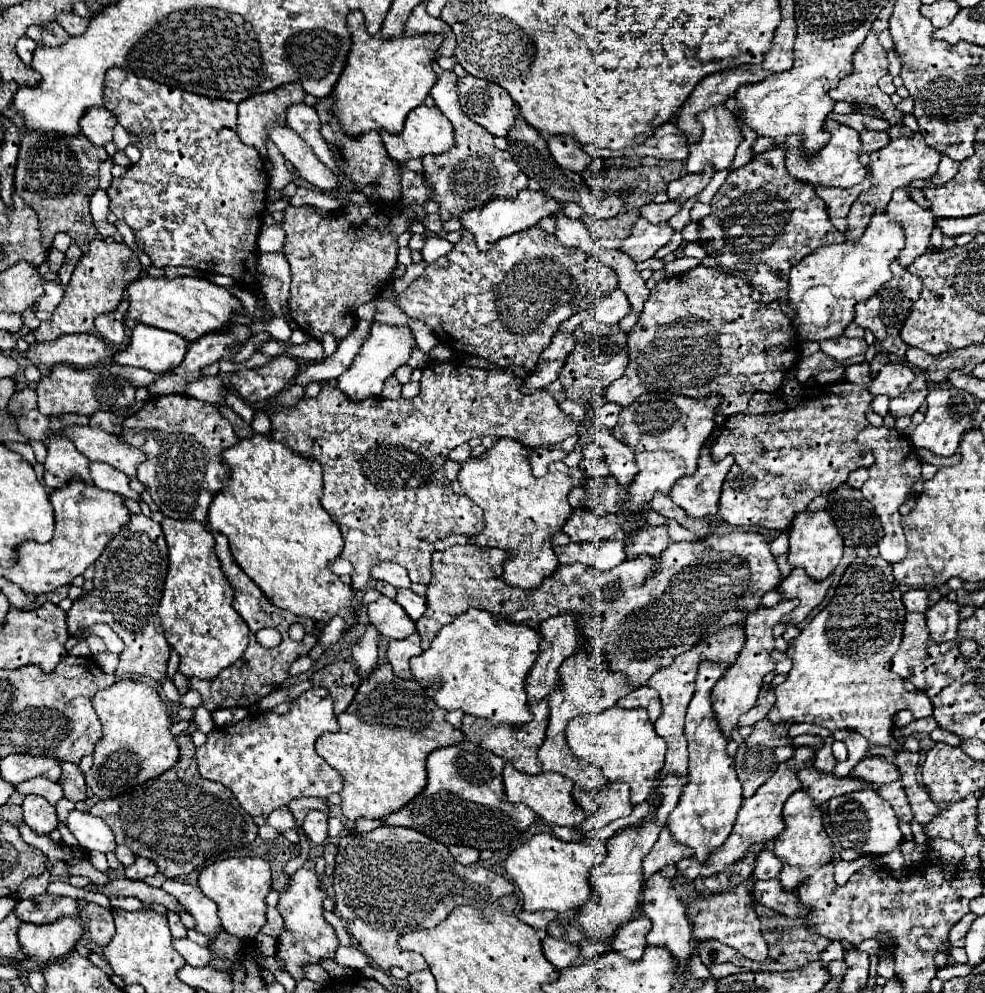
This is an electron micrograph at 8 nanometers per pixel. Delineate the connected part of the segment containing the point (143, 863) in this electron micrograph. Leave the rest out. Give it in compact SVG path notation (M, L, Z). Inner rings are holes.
M137 856L135 862L131 866L125 868L125 878L129 880L143 880L145 876L155 876L159 870L155 868L155 862L143 858L143 856Z

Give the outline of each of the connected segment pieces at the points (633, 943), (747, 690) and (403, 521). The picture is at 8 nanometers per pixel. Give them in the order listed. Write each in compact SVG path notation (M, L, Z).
M637 916L635 922L627 922L625 930L621 930L615 936L613 950L631 962L639 960L645 952L645 946L647 946L645 936L649 934L649 930L651 930L651 920L647 916Z
M783 600L779 602L775 608L767 610L767 608L759 608L755 614L749 614L745 620L745 646L735 662L735 666L731 666L713 686L711 690L711 702L713 702L713 712L715 712L715 720L723 732L723 736L727 740L731 740L731 732L733 728L737 728L737 720L741 714L745 714L747 710L751 710L757 702L757 694L761 690L763 684L763 676L767 672L773 670L773 660L771 660L771 652L773 652L773 628L775 624L789 614L793 608L797 608L799 602L795 600Z
M429 360L427 366L421 378L421 392L415 398L367 398L353 402L341 390L323 388L315 398L301 398L295 406L275 406L269 412L271 436L291 450L319 460L323 466L325 488L321 506L339 524L343 534L345 548L341 556L355 568L351 576L353 592L365 592L371 582L371 568L383 562L403 566L411 582L427 586L433 578L431 556L435 552L435 540L451 534L475 536L483 530L483 510L471 498L455 494L445 478L445 460L459 444L469 442L473 436L509 436L529 446L555 446L569 436L593 436L589 426L571 420L547 390L535 390L531 396L523 394L523 380L505 368L493 366L493 370L481 370L457 360Z

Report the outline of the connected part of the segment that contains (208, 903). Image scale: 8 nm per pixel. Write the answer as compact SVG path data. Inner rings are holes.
M167 880L161 886L165 892L173 894L179 904L195 918L195 932L209 936L209 946L217 940L221 932L221 922L217 916L217 906L213 900L209 900L197 886L183 884L179 880Z

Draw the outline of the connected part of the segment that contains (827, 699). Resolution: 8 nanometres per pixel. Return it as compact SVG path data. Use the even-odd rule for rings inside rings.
M881 556L855 558L843 572L829 604L789 642L787 656L793 660L793 668L787 680L775 688L777 702L767 718L775 724L813 722L829 732L853 730L871 744L887 746L895 712L909 710L915 718L931 716L929 698L905 690L903 678L887 670L887 656L901 646L905 616L893 566Z

